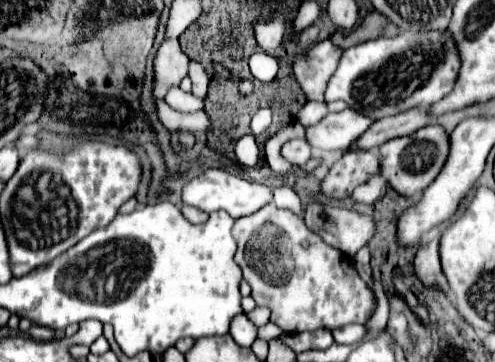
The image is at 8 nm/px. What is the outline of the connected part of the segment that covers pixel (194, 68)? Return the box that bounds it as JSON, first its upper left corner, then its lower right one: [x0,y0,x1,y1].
[188,60,210,97]

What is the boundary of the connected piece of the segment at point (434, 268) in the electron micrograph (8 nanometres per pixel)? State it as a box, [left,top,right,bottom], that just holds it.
[414,239,446,291]

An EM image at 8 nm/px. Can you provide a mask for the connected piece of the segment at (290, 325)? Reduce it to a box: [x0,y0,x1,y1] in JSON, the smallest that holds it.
[234,203,376,331]

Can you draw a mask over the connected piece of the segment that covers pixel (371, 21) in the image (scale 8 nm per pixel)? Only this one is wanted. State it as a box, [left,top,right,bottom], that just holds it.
[332,11,400,47]

